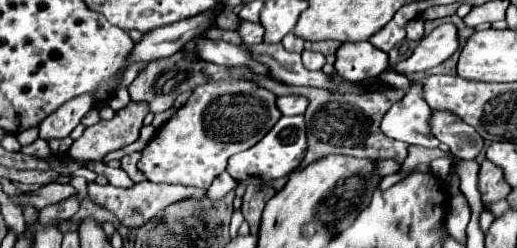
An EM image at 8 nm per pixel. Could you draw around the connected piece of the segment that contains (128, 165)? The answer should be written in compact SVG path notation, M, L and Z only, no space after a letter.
M132 153L132 155L126 155L126 157L122 157L120 159L120 163L122 163L122 169L138 183L138 181L144 181L146 177L144 177L144 173L136 167L136 163L138 163L138 159L140 159L140 153Z

